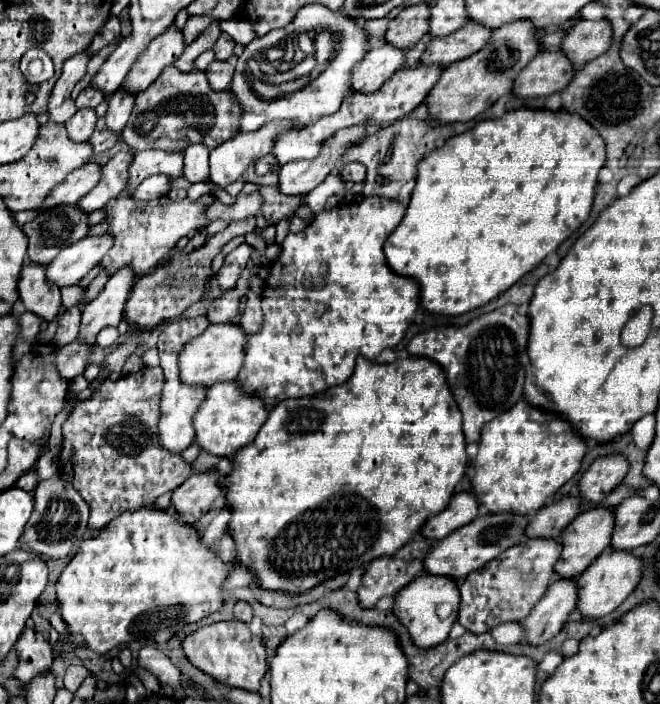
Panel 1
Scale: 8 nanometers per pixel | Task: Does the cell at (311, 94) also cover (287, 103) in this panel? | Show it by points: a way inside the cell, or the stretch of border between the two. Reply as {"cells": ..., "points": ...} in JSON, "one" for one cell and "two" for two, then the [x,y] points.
{"cells":"one","points":[[298,100]]}

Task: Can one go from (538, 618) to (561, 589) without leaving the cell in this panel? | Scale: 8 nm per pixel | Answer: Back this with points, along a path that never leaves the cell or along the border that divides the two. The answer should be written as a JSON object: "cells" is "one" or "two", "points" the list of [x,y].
{"cells":"one","points":[[538,616]]}

